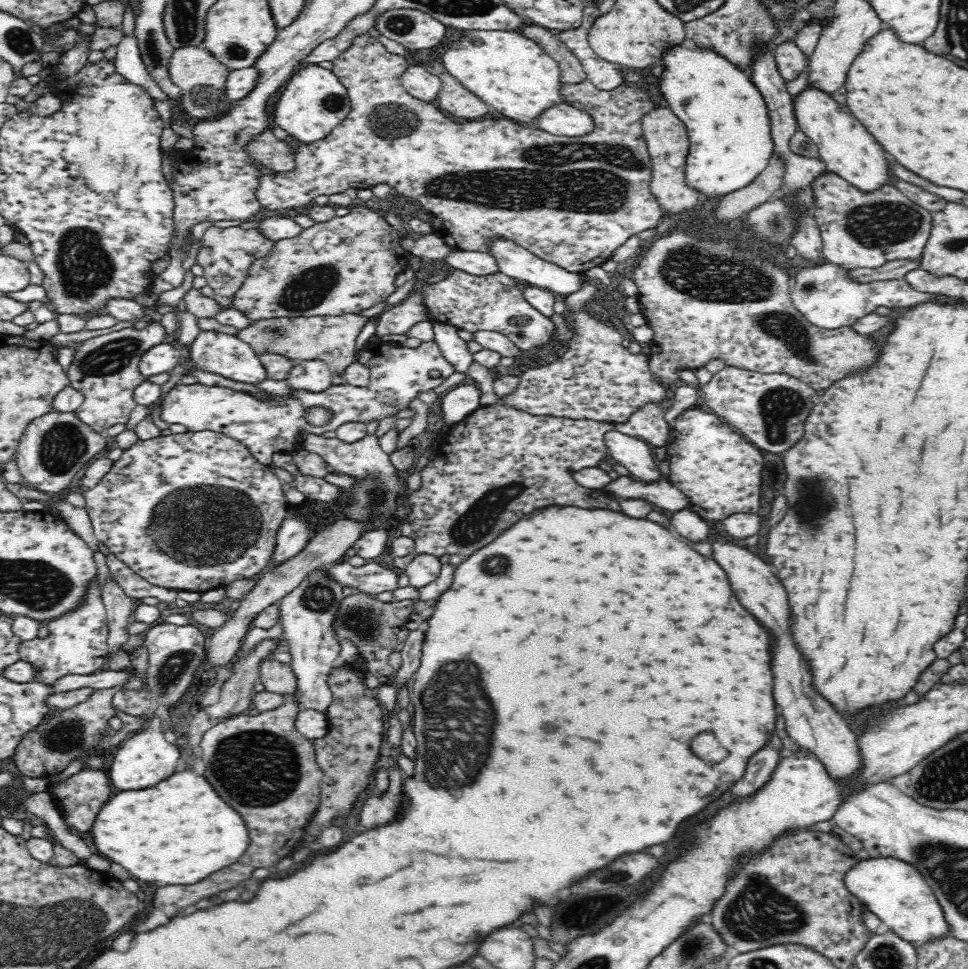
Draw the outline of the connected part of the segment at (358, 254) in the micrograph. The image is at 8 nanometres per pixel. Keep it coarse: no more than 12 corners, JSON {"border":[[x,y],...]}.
{"border":[[380,211],[276,241],[230,307],[359,315],[411,258]]}

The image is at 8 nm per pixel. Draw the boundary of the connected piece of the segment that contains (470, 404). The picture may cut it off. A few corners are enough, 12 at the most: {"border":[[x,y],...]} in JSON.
{"border":[[470,384],[440,397],[444,424],[456,424],[481,407]]}

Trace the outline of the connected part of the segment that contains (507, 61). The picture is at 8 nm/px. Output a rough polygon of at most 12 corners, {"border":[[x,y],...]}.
{"border":[[468,30],[444,67],[496,114],[562,103],[560,65],[518,30]]}

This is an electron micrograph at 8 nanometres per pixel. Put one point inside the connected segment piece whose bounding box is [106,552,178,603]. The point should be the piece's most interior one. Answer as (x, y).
(135, 586)

